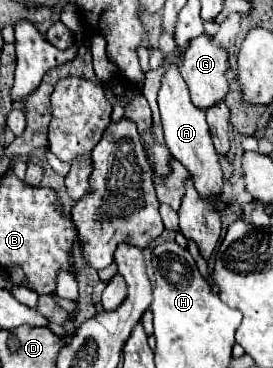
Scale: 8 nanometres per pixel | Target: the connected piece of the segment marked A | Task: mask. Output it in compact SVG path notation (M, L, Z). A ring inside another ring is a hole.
M161 30L159 36L159 50L163 52L163 80L161 80L161 88L159 88L159 96L157 96L157 104L159 104L159 112L161 112L161 124L163 124L163 134L165 134L165 144L171 152L173 158L177 158L193 176L195 188L199 194L211 194L213 202L217 200L219 192L221 192L221 184L223 184L223 172L219 168L217 162L217 152L213 148L211 142L211 134L205 122L205 112L197 110L197 106L193 106L191 98L189 98L189 90L185 80L181 78L177 64L171 60L175 54L175 40L173 34L169 34L167 30Z

